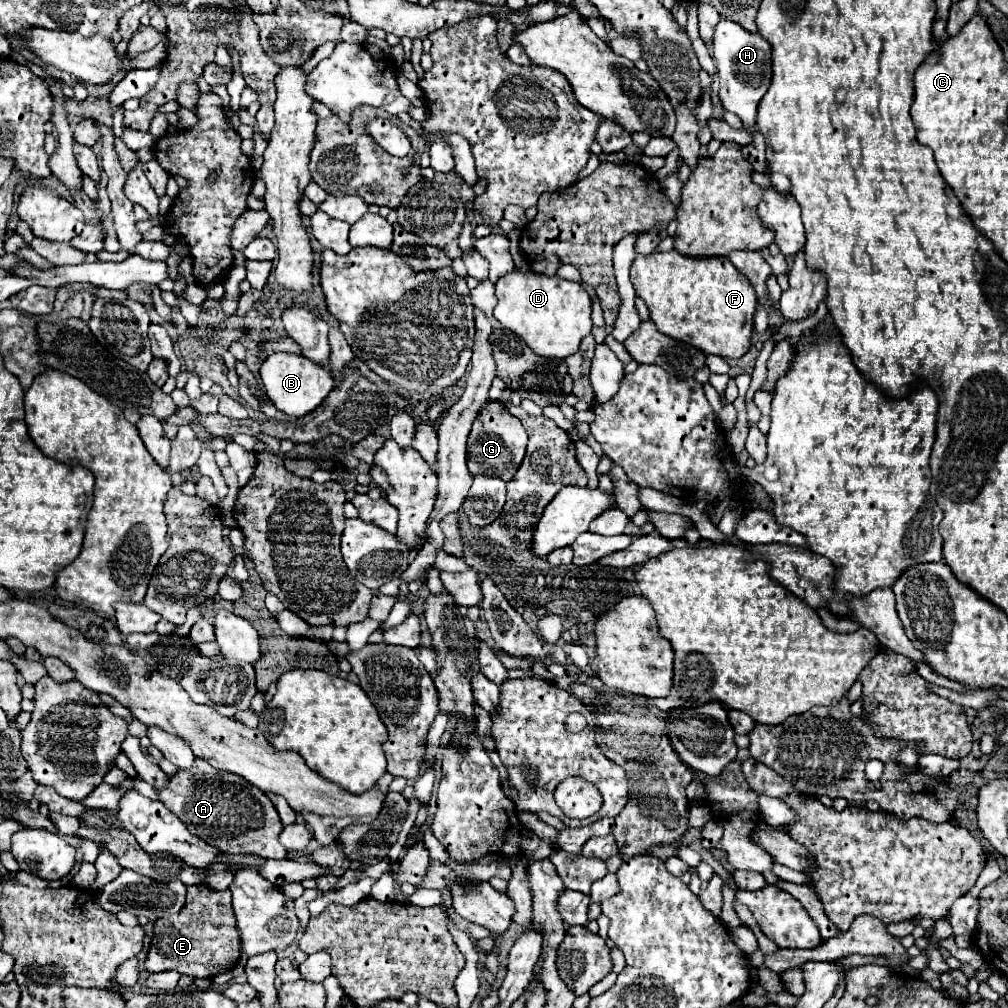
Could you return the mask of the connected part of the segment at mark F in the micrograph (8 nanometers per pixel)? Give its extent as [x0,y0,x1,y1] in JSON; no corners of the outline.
[631,250,759,358]

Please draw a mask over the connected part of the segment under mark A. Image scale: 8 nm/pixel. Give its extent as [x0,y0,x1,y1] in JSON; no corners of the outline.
[159,758,287,860]

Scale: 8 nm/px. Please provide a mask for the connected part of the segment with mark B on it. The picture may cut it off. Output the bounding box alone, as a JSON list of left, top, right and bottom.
[261,352,335,418]

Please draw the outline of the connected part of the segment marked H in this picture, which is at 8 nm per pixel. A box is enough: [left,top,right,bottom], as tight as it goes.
[713,18,771,134]

